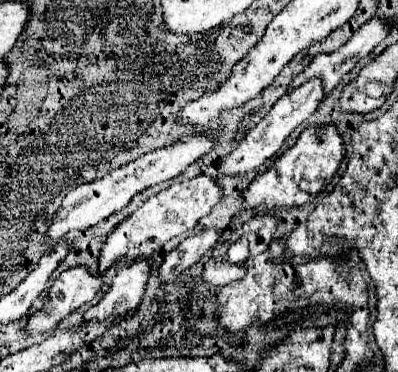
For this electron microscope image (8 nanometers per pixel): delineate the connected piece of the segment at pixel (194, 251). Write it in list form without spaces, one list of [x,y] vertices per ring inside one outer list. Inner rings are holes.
[[[204,228],[204,230],[184,238],[178,244],[178,248],[174,248],[170,254],[164,256],[164,260],[158,268],[160,280],[170,282],[176,276],[180,276],[186,268],[200,262],[202,256],[218,244],[218,240],[220,240],[220,232],[216,228]]]

